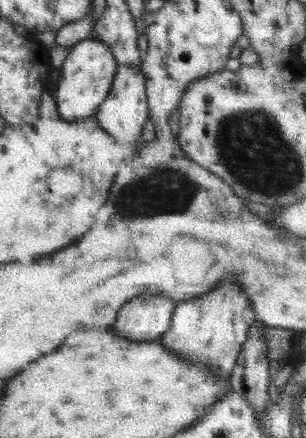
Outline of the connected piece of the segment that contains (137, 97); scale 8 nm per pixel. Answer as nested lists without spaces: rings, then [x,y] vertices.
[[[118,64],[116,81],[113,82],[109,97],[101,103],[101,107],[95,115],[98,124],[101,125],[102,129],[106,129],[114,139],[128,143],[141,141],[142,130],[149,115],[145,85],[146,78],[141,72],[140,64],[133,65],[133,67]]]

